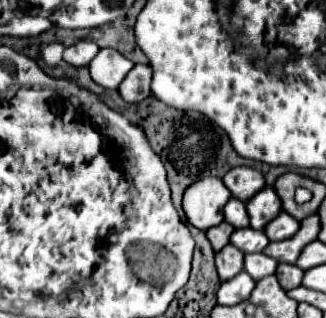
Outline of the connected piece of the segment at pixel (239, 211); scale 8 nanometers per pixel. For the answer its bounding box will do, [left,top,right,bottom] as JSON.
[222,198,248,228]

